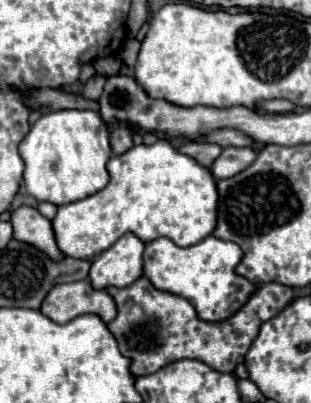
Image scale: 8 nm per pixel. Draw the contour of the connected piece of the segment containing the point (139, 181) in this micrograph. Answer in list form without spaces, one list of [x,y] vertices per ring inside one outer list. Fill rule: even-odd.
[[[165,138],[157,140],[151,146],[139,144],[127,150],[125,154],[111,156],[107,162],[107,170],[111,174],[109,184],[99,190],[93,196],[87,196],[83,200],[63,204],[59,206],[57,216],[53,218],[53,230],[57,238],[57,246],[65,256],[71,258],[89,258],[93,260],[97,254],[113,246],[121,234],[133,232],[143,242],[151,242],[155,238],[169,238],[177,246],[193,246],[207,238],[215,226],[217,226],[217,204],[219,204],[219,192],[217,192],[217,180],[213,178],[211,170],[201,166],[197,160],[193,160],[187,154],[181,154],[175,150]]]

